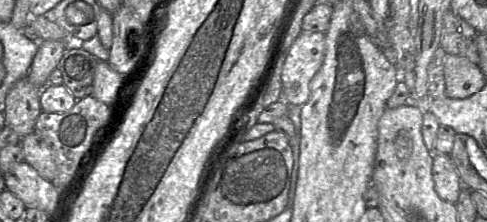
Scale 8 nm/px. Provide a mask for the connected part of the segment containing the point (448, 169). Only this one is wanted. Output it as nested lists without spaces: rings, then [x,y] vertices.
[[[434,154],[432,178],[439,198],[455,205],[463,184],[450,156]]]

